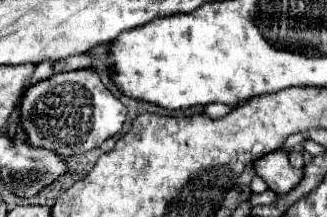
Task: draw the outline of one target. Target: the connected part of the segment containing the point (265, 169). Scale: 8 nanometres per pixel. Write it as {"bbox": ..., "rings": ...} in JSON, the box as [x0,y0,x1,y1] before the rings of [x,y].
{"bbox":[254,150,304,194],"rings":[[[282,150],[260,158],[260,162],[254,164],[254,170],[268,182],[268,188],[276,194],[292,192],[304,178],[304,168],[292,168],[288,164],[288,154]]]}

